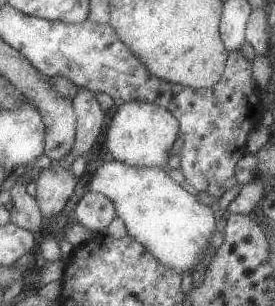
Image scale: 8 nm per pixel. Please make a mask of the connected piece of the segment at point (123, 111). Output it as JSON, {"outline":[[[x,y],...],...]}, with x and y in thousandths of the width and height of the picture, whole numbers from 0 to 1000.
{"outline":[[[473,330],[433,343],[385,428],[385,487],[407,513],[465,546],[596,546],[615,500],[647,448],[647,392],[611,363],[560,337]]]}

